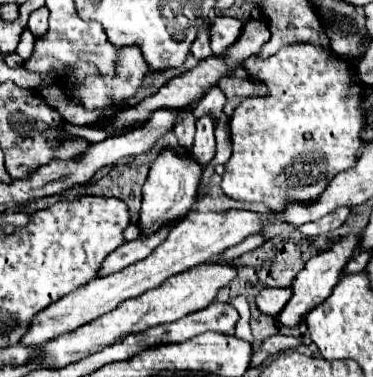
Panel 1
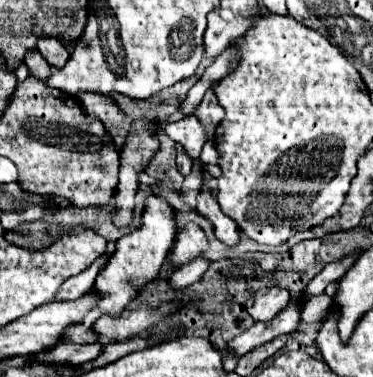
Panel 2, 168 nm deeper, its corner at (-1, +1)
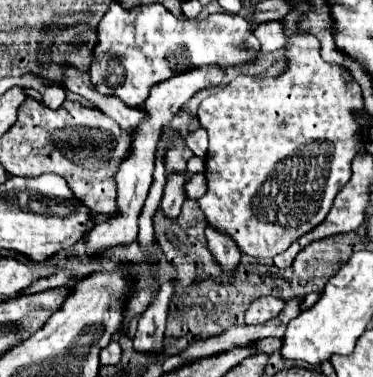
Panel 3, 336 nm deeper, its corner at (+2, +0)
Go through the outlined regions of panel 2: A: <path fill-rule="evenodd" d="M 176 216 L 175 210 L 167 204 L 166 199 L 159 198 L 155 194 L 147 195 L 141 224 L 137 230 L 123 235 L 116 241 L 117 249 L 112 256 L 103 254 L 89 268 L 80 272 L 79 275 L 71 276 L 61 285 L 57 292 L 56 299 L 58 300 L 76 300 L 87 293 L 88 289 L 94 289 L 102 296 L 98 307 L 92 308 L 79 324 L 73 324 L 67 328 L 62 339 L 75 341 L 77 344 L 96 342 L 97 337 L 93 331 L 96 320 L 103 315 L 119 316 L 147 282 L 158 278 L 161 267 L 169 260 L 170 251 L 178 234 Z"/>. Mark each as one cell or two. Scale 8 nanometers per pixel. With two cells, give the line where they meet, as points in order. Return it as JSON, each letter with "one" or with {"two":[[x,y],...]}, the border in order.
{"A":{"two":[[111,256],[96,276],[94,288]]}}

